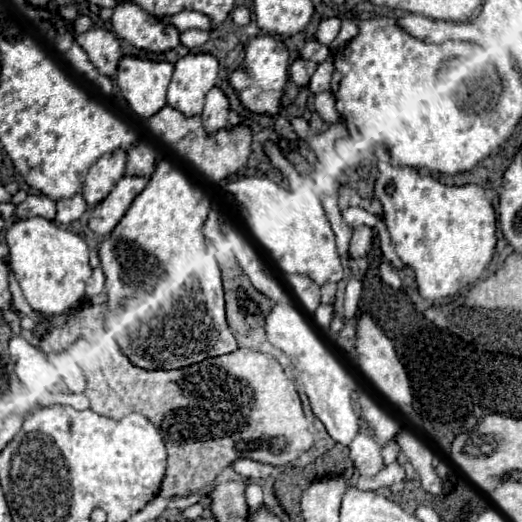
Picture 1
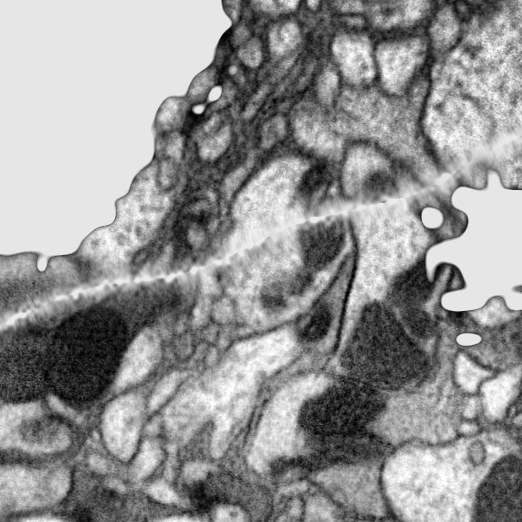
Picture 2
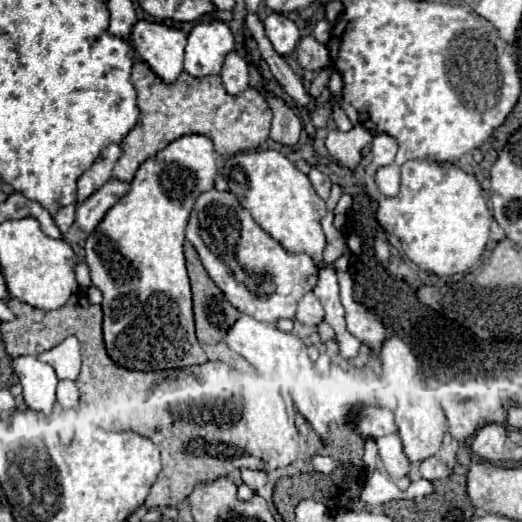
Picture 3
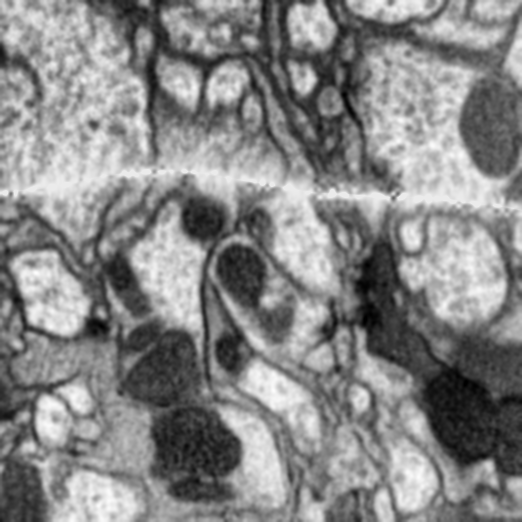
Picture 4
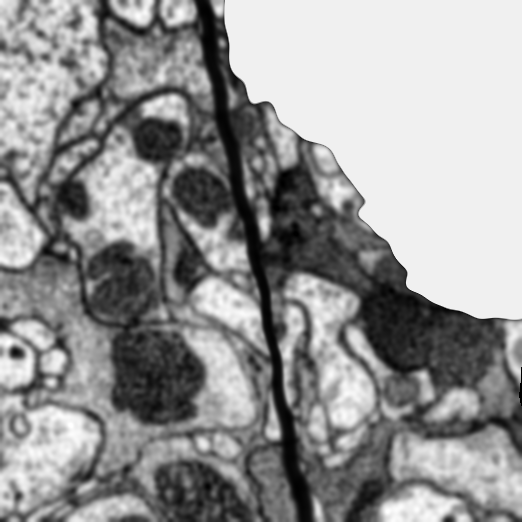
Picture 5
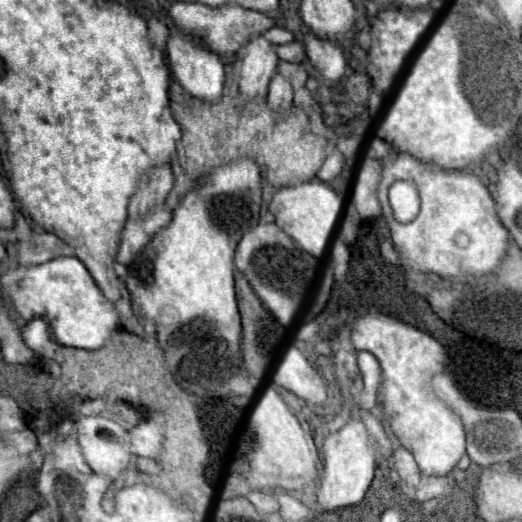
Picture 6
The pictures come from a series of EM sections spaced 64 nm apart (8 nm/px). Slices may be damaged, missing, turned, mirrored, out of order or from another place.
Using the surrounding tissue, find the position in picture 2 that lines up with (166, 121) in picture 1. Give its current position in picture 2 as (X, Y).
(374, 103)

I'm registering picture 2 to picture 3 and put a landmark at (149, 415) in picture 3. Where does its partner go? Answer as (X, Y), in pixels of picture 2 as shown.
(393, 432)

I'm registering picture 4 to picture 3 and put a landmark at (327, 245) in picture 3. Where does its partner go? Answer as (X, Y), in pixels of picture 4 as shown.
(346, 296)

